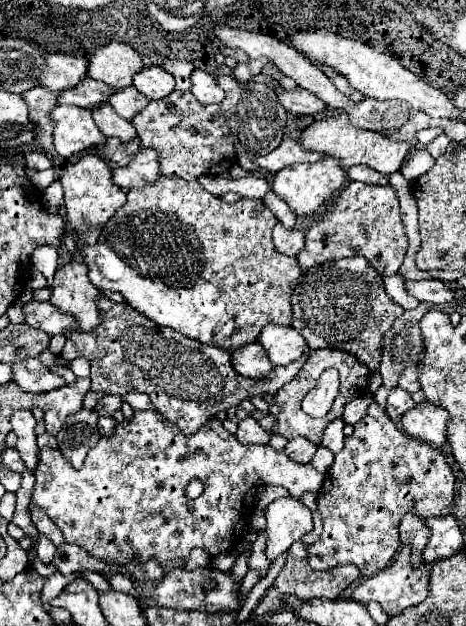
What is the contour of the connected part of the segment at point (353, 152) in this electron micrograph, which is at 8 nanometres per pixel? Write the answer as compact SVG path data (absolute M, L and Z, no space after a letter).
M342 113L338 117L324 117L320 121L314 121L310 127L306 127L300 133L298 141L300 141L302 149L306 149L306 151L318 151L322 155L336 157L340 161L342 169L350 169L354 165L368 165L370 169L374 169L382 175L392 175L396 171L400 171L402 161L410 149L410 145L404 141L392 141L390 137L384 137L380 133L354 127L348 121L346 113Z

